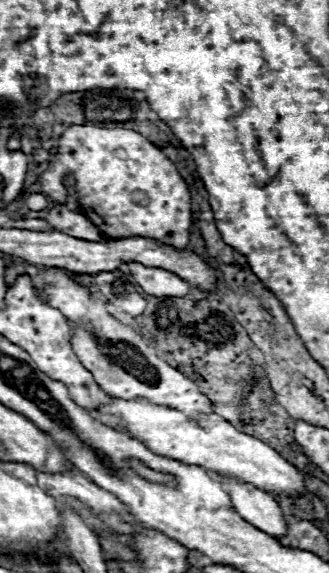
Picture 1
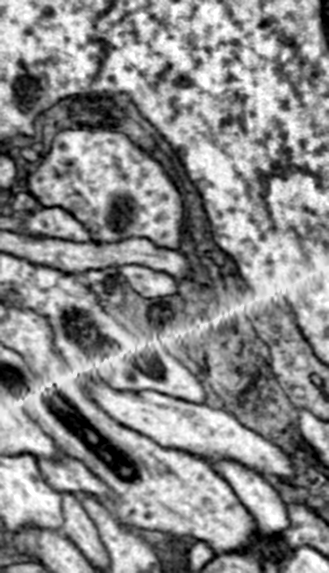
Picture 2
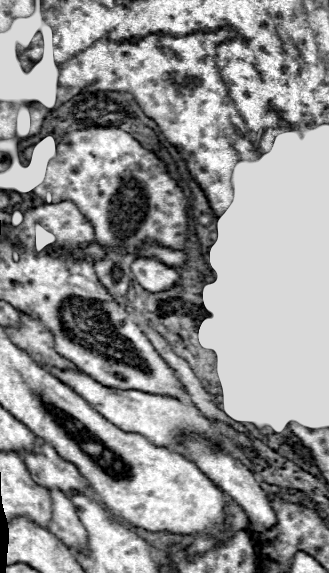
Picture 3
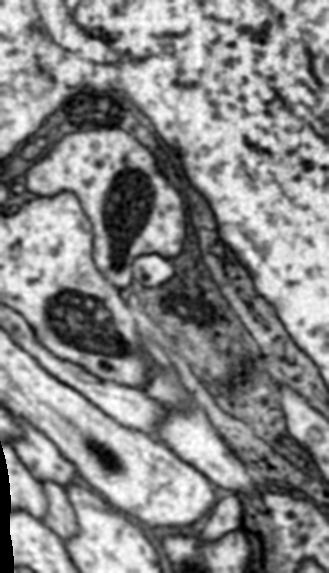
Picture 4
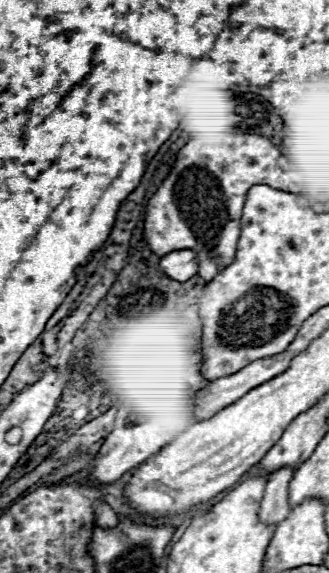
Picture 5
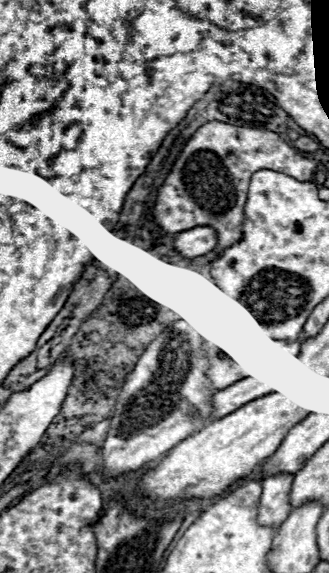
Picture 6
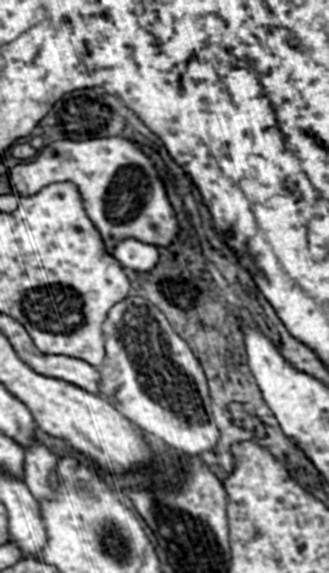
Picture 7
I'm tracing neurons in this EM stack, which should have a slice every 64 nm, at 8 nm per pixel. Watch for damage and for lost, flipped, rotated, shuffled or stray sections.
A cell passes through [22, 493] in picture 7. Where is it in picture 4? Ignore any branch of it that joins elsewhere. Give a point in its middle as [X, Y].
[25, 542]

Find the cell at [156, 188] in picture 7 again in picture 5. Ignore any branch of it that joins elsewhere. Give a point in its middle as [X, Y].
[197, 208]

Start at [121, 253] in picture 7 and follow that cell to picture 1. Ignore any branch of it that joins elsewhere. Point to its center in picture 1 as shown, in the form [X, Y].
[157, 282]

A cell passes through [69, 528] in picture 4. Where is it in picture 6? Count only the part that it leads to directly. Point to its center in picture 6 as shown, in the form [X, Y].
[274, 503]

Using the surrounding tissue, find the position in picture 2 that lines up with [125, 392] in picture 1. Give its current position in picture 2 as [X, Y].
[132, 389]

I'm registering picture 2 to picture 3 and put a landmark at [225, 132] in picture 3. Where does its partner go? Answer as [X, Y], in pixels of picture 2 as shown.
[218, 135]

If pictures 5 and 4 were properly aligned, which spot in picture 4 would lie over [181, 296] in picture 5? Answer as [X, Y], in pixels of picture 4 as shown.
[147, 296]

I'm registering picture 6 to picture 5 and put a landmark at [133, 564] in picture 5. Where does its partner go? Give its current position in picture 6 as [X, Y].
[129, 572]

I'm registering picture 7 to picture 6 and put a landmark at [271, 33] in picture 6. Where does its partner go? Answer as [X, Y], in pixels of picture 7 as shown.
[58, 36]

